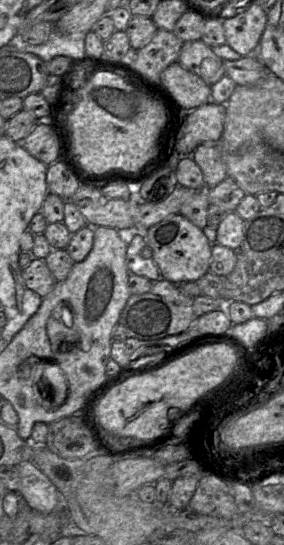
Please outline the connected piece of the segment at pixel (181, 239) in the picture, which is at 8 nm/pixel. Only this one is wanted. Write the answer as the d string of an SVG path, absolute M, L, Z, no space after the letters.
M180 213L169 215L162 221L142 232L144 233L147 246L152 251L152 259L160 271L161 278L174 284L184 283L188 281L197 281L209 271L213 244L211 244L202 229L195 226Z

